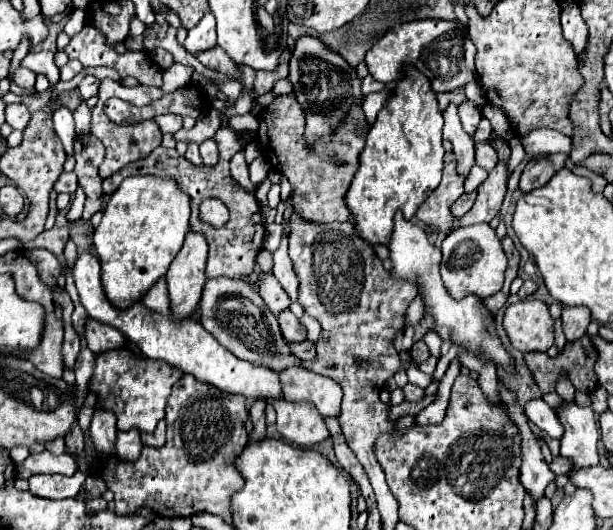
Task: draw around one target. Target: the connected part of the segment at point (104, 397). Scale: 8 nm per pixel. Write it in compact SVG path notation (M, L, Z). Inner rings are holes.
M108 351L108 353L100 353L96 357L96 367L94 367L94 375L88 383L88 391L96 393L96 407L94 409L102 407L102 409L112 411L116 415L118 431L138 429L138 431L154 433L158 421L164 419L164 407L170 397L172 385L180 377L182 377L182 373L174 371L174 367L170 367L168 363L146 359L146 357L140 357L138 353L132 353L132 351ZM108 369L116 371L116 375L118 375L118 379L112 385L108 385L104 381L104 373ZM118 399L122 399L122 403L124 403L122 409L116 407Z

